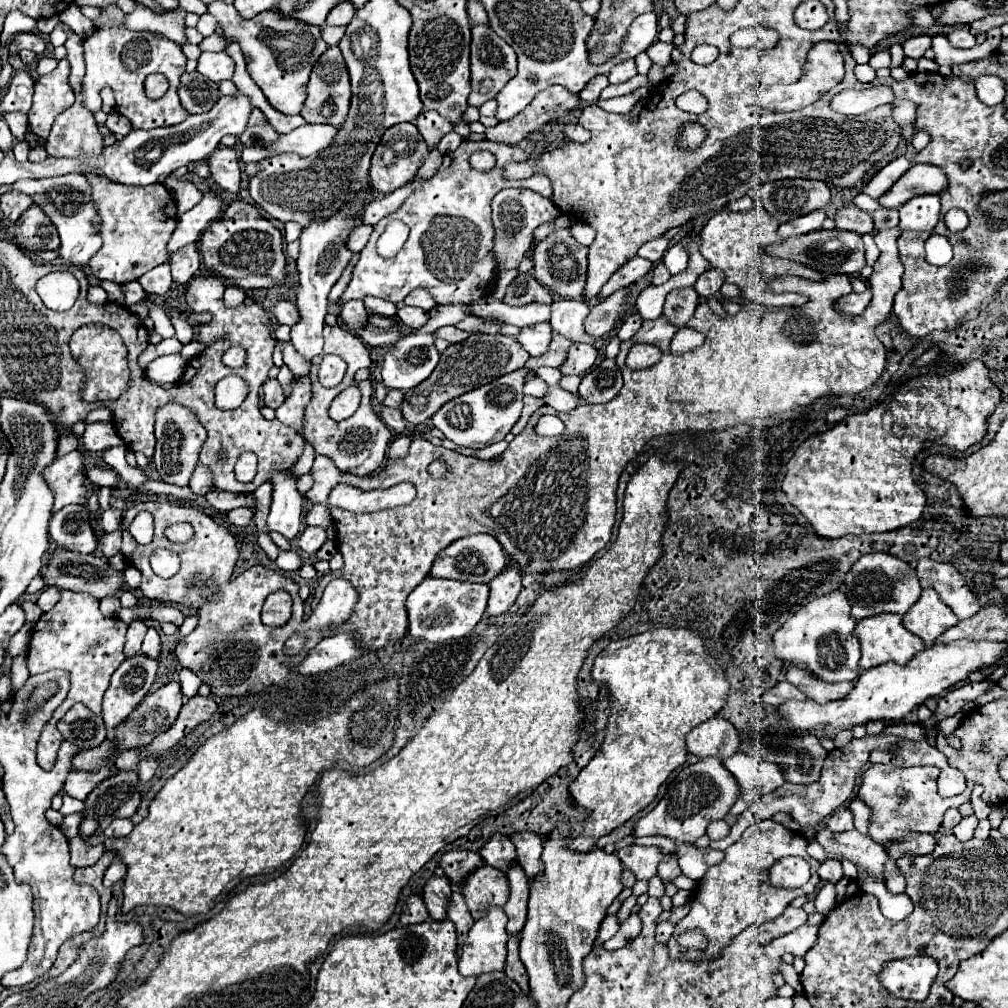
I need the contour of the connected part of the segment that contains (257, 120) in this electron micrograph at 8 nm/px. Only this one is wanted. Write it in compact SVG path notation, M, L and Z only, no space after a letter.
M254 108L250 114L250 122L244 130L244 134L240 136L240 142L244 146L254 146L254 148L268 148L272 146L272 142L278 140L278 132L270 126L270 122L266 120L266 116Z

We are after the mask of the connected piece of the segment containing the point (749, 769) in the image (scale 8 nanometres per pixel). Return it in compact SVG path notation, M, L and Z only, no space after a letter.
M736 752L734 756L722 760L724 766L728 766L728 770L734 774L734 778L740 784L742 796L740 802L736 802L732 806L732 814L742 814L742 804L744 808L750 806L754 800L758 800L764 794L770 794L772 790L776 790L778 786L784 784L784 776L782 776L782 768L774 762L766 762L766 760L756 760L752 756L748 756L746 752Z

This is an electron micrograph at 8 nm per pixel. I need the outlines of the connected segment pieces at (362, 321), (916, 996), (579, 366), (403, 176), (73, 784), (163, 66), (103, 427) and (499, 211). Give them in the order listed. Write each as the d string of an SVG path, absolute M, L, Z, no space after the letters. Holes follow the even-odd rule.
M350 300L342 306L342 312L340 312L340 320L354 332L358 334L360 330L366 328L368 324L368 312L366 312L366 306L362 300Z
M930 956L896 958L896 960L886 962L886 972L880 972L880 974L886 974L886 978L882 978L884 982L880 982L880 984L882 984L894 998L922 1002L922 1000L928 998L930 986L932 986L932 982L934 982L934 978L936 978L934 966L936 966L936 962L934 962L934 958L930 958Z
M574 344L568 350L568 358L566 358L564 366L560 368L560 372L562 374L578 374L578 376L582 376L592 368L596 356L598 356L598 352L596 352L594 346L590 346L590 344Z
M404 122L404 124L396 124L396 126L388 128L382 134L382 140L376 146L374 156L372 156L372 164L370 164L370 184L372 184L372 188L380 194L390 194L396 188L404 186L406 182L410 182L416 176L418 168L422 166L422 158L428 152L430 152L430 148L428 148L428 144L424 142L422 134L418 132L418 128L414 124Z
M114 766L110 768L102 768L96 774L86 774L86 772L70 772L66 782L64 782L64 792L68 792L68 796L78 798L78 800L86 800L86 794L90 794L90 790L94 790L94 786L98 782L102 782L104 778L112 776L116 770Z
M108 6L102 10L102 16L96 22L96 30L90 38L84 40L84 60L86 60L86 76L82 80L80 98L82 104L94 114L100 110L100 90L104 86L112 88L116 98L116 110L126 116L134 128L158 128L158 126L174 126L184 122L190 114L186 114L184 106L178 98L180 76L186 72L186 56L182 54L176 42L168 38L142 32L130 32L122 26L122 10ZM150 74L164 74L168 78L170 90L158 98L150 100L144 94L144 78Z
M96 422L86 426L86 432L82 434L80 444L84 452L102 452L112 446L120 446L124 442L122 438L118 438L116 428L110 422Z
M502 190L494 196L492 200L492 222L494 222L494 262L496 262L496 274L500 272L508 272L508 270L516 270L520 260L526 256L526 252L532 246L534 240L534 230L548 222L554 220L560 212L556 210L554 202L550 198L544 198L536 192L530 190Z

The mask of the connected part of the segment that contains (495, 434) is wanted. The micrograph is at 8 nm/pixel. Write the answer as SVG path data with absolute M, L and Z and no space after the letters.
M516 370L506 376L496 378L490 384L484 384L480 388L474 388L462 396L452 398L446 402L434 416L432 424L452 442L460 446L474 446L484 448L492 442L504 440L504 436L510 432L510 428L516 424L522 412L522 384L526 382L528 370Z

